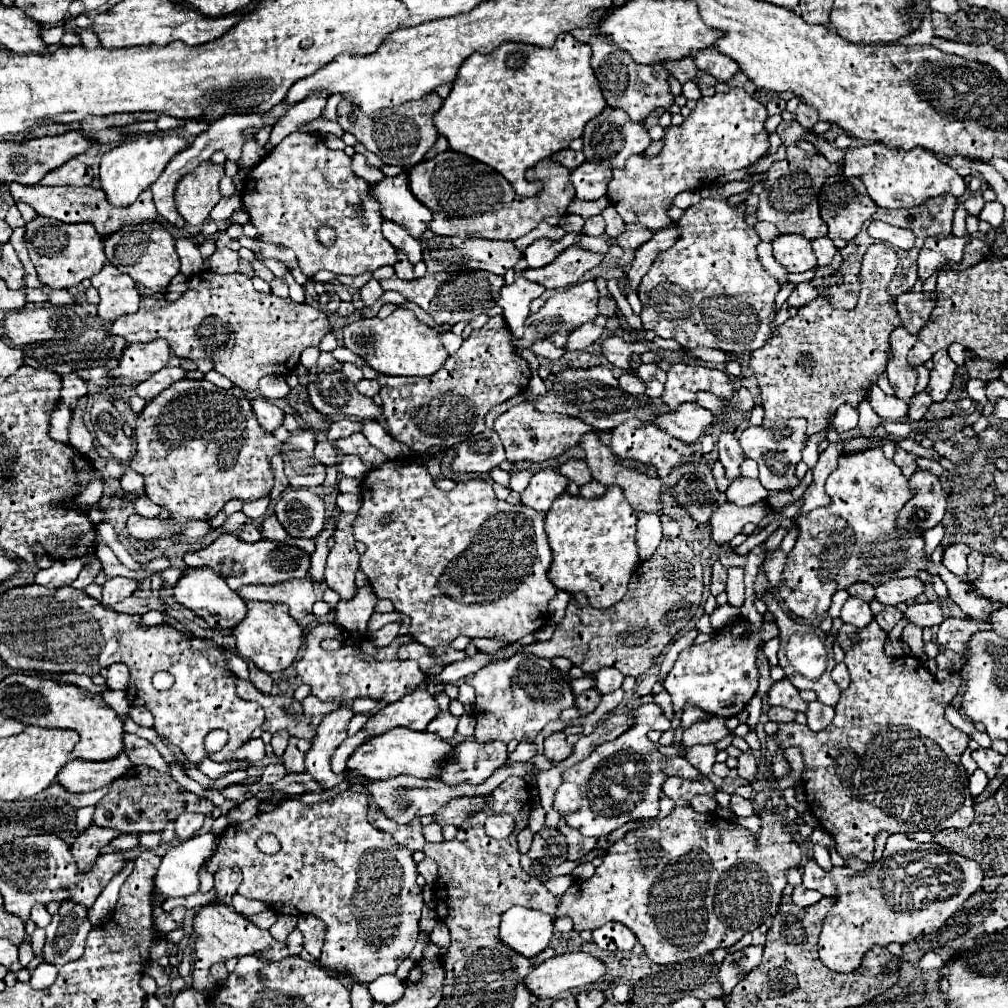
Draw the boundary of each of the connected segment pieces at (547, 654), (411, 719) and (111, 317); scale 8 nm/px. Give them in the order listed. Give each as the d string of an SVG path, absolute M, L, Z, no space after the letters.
M667 515L661 517L663 539L649 561L639 563L629 589L621 601L609 609L593 609L583 593L571 597L563 621L553 639L521 647L543 659L567 657L583 673L597 673L601 667L615 667L623 675L639 677L651 669L673 637L693 619L703 593L703 565L689 543L681 537L679 523Z
M419 685L413 693L405 695L401 701L395 701L373 715L363 727L367 733L383 735L393 727L409 727L413 731L425 731L427 725L439 715L439 705L435 697Z
M105 265L95 277L91 277L91 285L99 291L99 317L105 321L115 321L121 315L135 313L141 303L141 295L135 289L131 277L123 275L115 265Z

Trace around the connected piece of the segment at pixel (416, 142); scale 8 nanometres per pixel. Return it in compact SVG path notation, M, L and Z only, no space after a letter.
M427 93L419 101L411 101L407 105L399 105L395 109L383 109L375 115L363 115L357 105L353 105L349 99L343 99L337 107L337 123L343 127L343 131L349 131L357 137L359 143L363 143L369 151L373 151L383 163L387 165L399 165L405 169L411 169L419 161L423 161L425 153L435 145L439 133L433 125L433 115L443 105L443 99L437 93Z

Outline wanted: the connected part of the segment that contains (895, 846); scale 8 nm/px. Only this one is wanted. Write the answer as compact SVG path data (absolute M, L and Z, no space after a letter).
M891 835L889 841L887 841L885 853L887 853L887 855L885 855L885 859L883 859L883 865L879 865L879 867L875 865L875 867L871 867L869 871L861 871L861 873L855 873L855 875L851 875L847 867L833 867L833 871L825 873L813 859L803 867L803 885L805 885L805 887L815 889L815 891L819 891L819 893L823 893L823 895L835 895L835 897L837 897L837 903L831 907L831 911L827 913L827 917L825 917L825 921L823 921L823 931L821 931L821 937L819 937L819 955L821 955L821 961L823 961L823 965L829 967L831 971L837 971L837 973L853 973L853 971L857 971L859 965L861 965L863 955L865 955L873 945L881 945L881 947L887 947L889 943L905 945L905 943L909 943L909 941L915 941L915 939L921 939L921 937L929 935L929 933L941 931L941 929L947 925L947 919L951 919L951 917L963 907L963 903L981 887L981 881L983 881L983 877L985 877L985 873L983 873L983 869L981 869L981 865L979 865L977 861L965 859L965 857L961 857L961 855L957 855L957 853L951 853L951 851L947 851L945 847L937 845L937 843L917 843L917 841L911 841L911 839L907 839L905 835Z

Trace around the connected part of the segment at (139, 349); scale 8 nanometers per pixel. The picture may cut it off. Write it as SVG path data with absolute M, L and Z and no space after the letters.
M155 339L147 345L135 343L127 347L123 353L123 361L119 361L119 377L127 377L131 381L145 381L159 369L167 367L169 363L169 345L163 339Z

